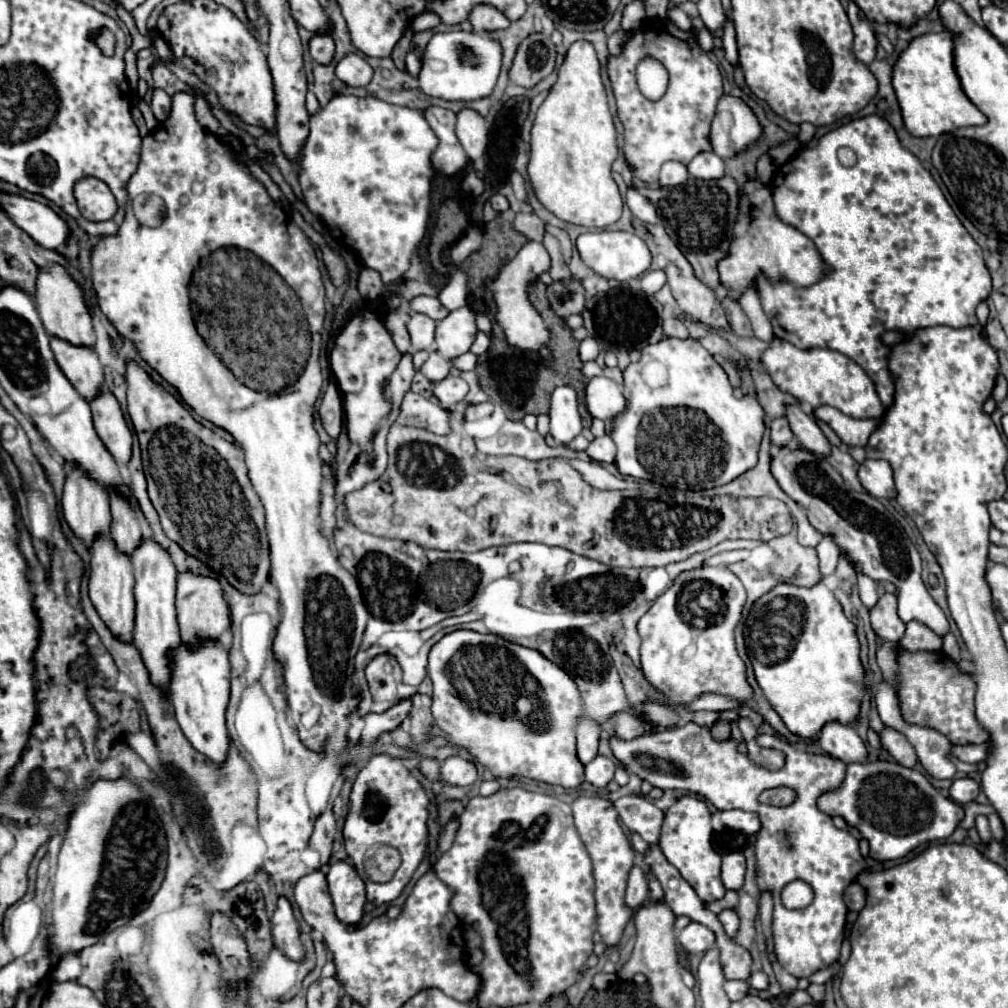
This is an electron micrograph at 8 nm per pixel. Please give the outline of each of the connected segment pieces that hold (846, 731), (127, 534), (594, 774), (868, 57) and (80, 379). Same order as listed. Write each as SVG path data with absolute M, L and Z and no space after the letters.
M837 721L827 723L817 741L825 753L843 763L867 763L867 747L851 725L841 725Z
M111 493L111 515L111 535L117 539L117 547L121 547L121 551L133 551L133 547L137 547L137 543L143 539L139 523L141 513L137 505L117 493Z
M597 755L591 763L585 765L585 781L595 785L597 789L607 787L607 783L613 779L615 763L603 755Z
M849 1L847 15L849 15L851 27L853 27L853 33L855 33L853 53L861 63L869 65L875 59L875 53L877 53L877 37L873 33L873 25L867 19L859 17L859 7L853 1Z
M53 337L51 351L63 375L73 383L73 387L77 387L77 391L81 391L81 395L85 395L85 399L93 399L97 391L105 389L103 367L93 349L75 347L71 343Z

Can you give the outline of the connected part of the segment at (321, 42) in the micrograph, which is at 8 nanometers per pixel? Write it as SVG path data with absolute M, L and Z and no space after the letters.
M313 35L309 41L309 53L315 61L327 65L333 59L335 53L335 43L329 35Z

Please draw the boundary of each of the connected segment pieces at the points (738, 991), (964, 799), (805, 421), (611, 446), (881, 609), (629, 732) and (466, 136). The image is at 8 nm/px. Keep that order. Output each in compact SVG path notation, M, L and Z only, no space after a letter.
M727 981L725 991L727 991L731 1001L739 1001L739 999L743 999L747 995L749 985L747 985L747 981Z
M971 777L955 779L953 785L951 785L951 789L949 789L949 793L951 793L953 801L965 805L969 801L975 801L975 797L979 795L979 785Z
M789 407L787 409L787 419L789 419L793 435L799 439L799 443L807 451L813 451L819 457L827 457L831 453L831 443L821 433L821 429L817 427L815 419L805 415L799 407Z
M603 435L603 437L595 437L591 441L591 445L587 447L585 451L593 461L599 461L599 463L613 463L615 461L615 443L609 435Z
M885 593L871 609L871 627L885 641L899 641L905 633L905 623L897 615L897 597Z
M617 713L613 715L613 731L617 737L623 737L623 739L631 739L631 737L641 737L645 733L645 727L643 727L643 719L635 713Z
M469 107L457 113L457 137L465 147L471 161L479 159L487 149L487 125L485 117Z

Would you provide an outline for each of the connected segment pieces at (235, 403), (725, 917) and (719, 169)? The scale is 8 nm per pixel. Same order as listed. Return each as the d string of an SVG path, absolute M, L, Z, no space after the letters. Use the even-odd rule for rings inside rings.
M187 93L173 95L173 107L169 119L161 123L153 133L143 139L139 169L127 183L129 199L139 193L155 193L165 201L167 215L159 227L141 225L131 205L127 205L127 217L115 237L103 237L91 251L91 283L97 293L99 307L111 325L129 339L141 359L157 371L169 385L177 389L181 399L203 419L229 431L245 451L245 463L249 479L265 507L265 529L271 545L271 575L279 591L281 623L273 641L275 659L283 667L283 689L287 697L287 717L297 727L301 743L311 751L331 749L337 755L349 751L347 731L351 727L351 715L357 713L359 693L355 689L355 665L353 655L361 645L361 635L369 617L363 605L357 581L339 565L339 559L329 547L329 539L321 527L321 485L323 485L323 461L319 457L319 435L313 427L313 405L321 391L321 329L325 317L325 287L317 267L315 251L303 231L293 225L291 219L279 209L279 205L267 195L265 187L257 183L251 173L235 163L225 145L217 135L203 129L193 113L193 97ZM213 247L249 247L265 263L273 263L281 277L297 295L305 307L311 331L311 355L305 371L293 383L277 393L261 393L245 387L209 347L201 335L197 335L191 303L189 303L189 279L197 259L209 255ZM303 285L313 285L309 297L303 297Z
M725 909L725 911L721 911L717 917L719 917L719 921L723 923L725 933L727 933L729 937L735 937L735 933L737 933L737 929L739 929L739 917L737 917L737 913L735 913L733 909Z
M699 153L687 165L687 169L689 169L689 175L697 179L721 179L721 175L725 175L723 159L717 157L715 153Z

